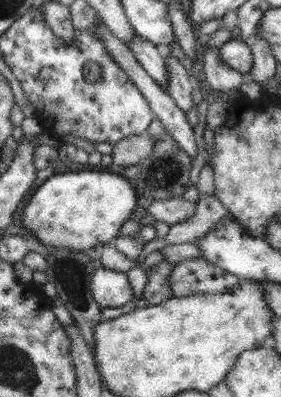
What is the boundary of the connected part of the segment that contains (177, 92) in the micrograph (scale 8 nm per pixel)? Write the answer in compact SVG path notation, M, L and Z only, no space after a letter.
M165 50L167 60L168 95L176 102L176 105L183 111L188 112L196 105L192 99L192 91L198 82L191 77L183 65L173 57L168 50Z

